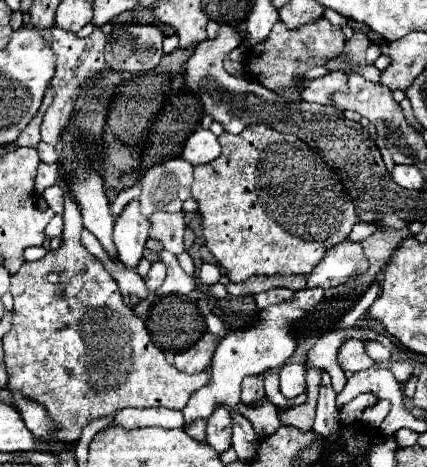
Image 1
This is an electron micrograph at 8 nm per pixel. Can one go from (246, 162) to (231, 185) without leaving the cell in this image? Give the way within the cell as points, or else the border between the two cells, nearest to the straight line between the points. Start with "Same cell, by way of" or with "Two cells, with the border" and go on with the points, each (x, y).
Same cell, by way of (237, 173)

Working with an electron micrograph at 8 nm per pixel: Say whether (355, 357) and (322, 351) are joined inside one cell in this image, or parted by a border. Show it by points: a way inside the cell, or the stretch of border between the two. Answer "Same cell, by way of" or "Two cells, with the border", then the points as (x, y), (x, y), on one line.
Two cells, with the border (345, 373), (341, 366), (339, 366), (339, 362), (337, 362), (337, 354), (341, 344), (346, 339), (362, 340), (364, 342)

